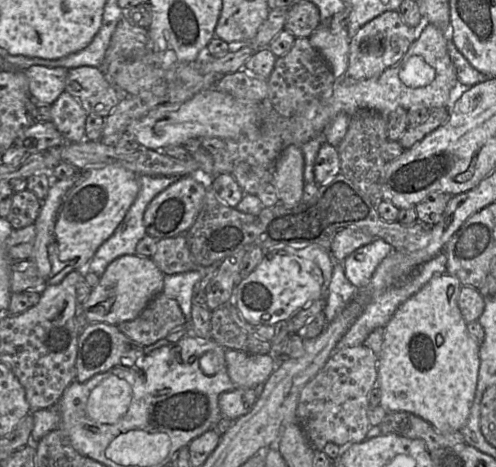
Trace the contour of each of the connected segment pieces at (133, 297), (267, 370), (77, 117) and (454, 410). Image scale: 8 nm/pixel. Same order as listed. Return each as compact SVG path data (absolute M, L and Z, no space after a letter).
M124 255L113 260L100 276L98 284L92 288L89 298L79 310L89 323L119 325L136 319L147 304L163 292L164 274L149 257Z
M227 349L225 360L234 388L255 388L264 384L277 367L270 354L248 354Z
M63 92L50 106L52 123L68 143L85 140L88 113L80 102L68 92Z
M444 273L433 277L417 293L412 295L403 304L401 304L384 327L382 350L378 359L377 385L381 390L380 406L382 406L382 408L384 408L387 413L405 411L415 414L430 423L439 432L460 431L464 427L474 402L478 383L478 374L480 368L480 344L478 344L469 333L467 329L467 323L465 322L459 309L458 297L461 287L462 284L457 277L448 273Z

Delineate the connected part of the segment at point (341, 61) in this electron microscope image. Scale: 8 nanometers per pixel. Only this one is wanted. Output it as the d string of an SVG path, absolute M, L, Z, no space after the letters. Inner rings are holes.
M327 24L320 25L309 36L310 44L322 54L337 80L348 68L350 40L347 29L333 32Z

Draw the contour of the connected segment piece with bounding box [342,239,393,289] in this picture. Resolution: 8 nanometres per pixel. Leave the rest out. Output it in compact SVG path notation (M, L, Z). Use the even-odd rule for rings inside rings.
M383 239L359 247L342 262L346 278L358 289L367 286L379 264L393 251Z

